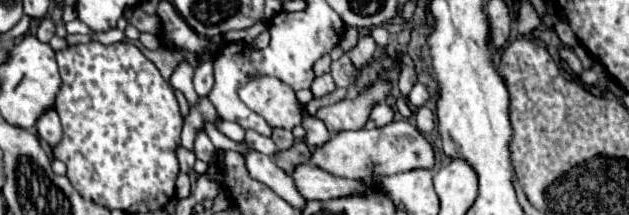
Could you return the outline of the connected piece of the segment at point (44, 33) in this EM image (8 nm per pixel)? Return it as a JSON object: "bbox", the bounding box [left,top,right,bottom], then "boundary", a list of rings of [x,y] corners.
{"bbox":[38,18,54,42],"boundary":[[[44,18],[44,20],[40,20],[40,26],[38,26],[38,40],[40,42],[50,42],[50,38],[54,36],[54,22],[52,22],[52,18]]]}

